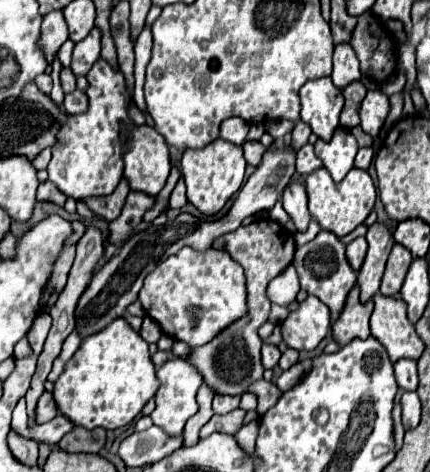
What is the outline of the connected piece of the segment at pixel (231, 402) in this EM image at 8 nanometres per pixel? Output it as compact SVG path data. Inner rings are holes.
M215 394L215 400L213 400L213 412L215 414L227 414L227 412L231 412L235 408L239 408L239 396Z

